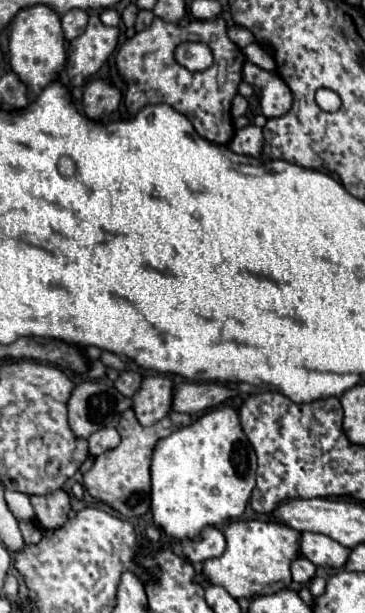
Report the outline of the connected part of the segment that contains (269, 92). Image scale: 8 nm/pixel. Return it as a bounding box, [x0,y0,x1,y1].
[243,62,291,118]

